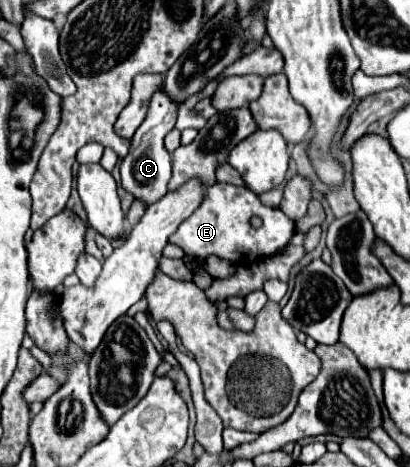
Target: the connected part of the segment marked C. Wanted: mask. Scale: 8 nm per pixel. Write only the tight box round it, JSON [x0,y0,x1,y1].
[121,91,177,205]

